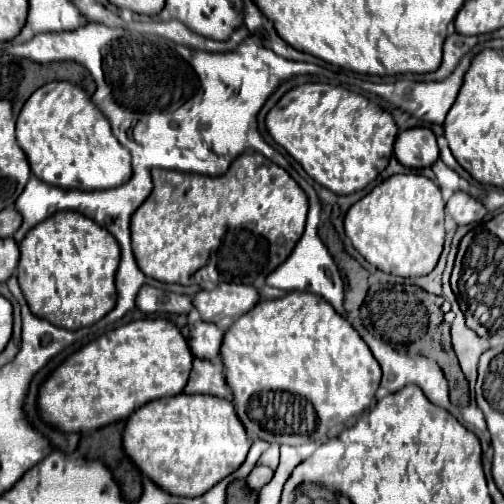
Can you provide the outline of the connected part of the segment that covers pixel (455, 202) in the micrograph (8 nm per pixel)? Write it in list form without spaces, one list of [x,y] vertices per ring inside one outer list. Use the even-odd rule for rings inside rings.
[[[454,193],[446,203],[446,213],[458,225],[468,225],[482,221],[486,215],[486,207],[468,193]]]

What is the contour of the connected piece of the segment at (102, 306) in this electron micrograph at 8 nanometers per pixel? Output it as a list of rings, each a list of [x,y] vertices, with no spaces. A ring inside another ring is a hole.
[[[76,211],[54,213],[44,219],[32,231],[26,233],[20,243],[20,261],[18,261],[18,283],[26,297],[28,307],[40,319],[50,321],[56,327],[64,329],[82,329],[100,321],[116,305],[116,285],[114,275],[120,261],[120,247],[108,229],[96,225],[92,219]]]

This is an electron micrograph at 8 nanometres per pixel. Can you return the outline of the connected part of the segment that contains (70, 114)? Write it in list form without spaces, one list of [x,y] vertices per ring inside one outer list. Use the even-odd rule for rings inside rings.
[[[68,81],[46,83],[30,95],[16,119],[16,139],[26,153],[32,175],[60,189],[112,189],[126,183],[132,175],[130,153],[114,137],[108,119],[100,113],[96,105],[92,105],[90,97],[78,85],[72,85]]]

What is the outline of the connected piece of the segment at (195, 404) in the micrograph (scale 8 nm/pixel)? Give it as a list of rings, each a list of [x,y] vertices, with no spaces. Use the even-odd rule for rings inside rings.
[[[182,393],[150,401],[136,409],[126,421],[122,447],[130,461],[166,493],[200,497],[240,467],[250,441],[230,401],[212,395]]]

